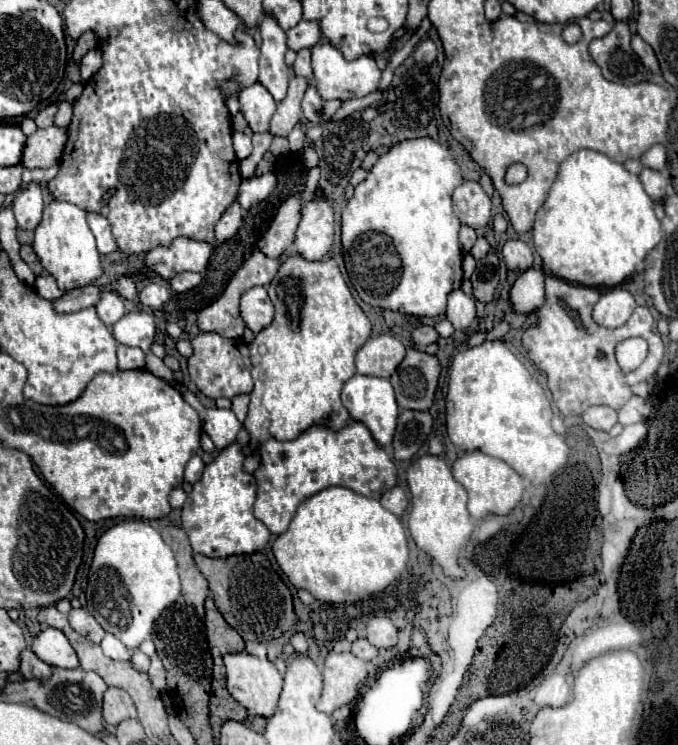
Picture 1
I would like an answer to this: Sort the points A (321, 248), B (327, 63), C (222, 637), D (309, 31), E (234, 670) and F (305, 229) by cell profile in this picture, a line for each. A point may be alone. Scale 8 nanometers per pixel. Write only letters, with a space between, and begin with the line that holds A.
A F
B
C
D
E

